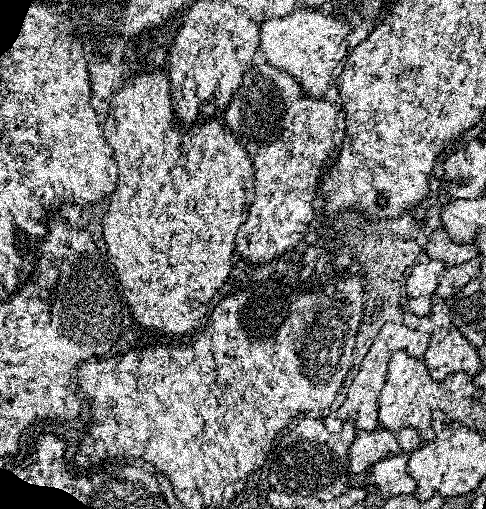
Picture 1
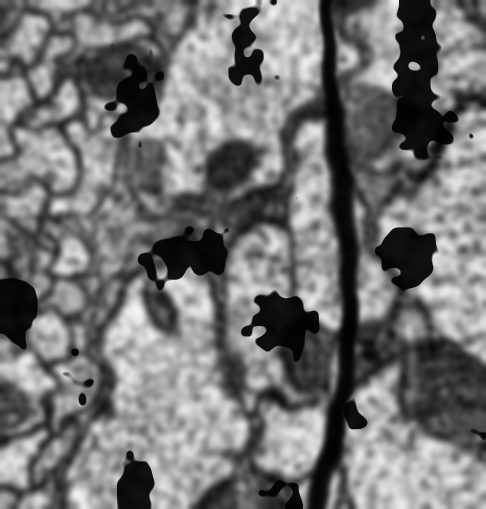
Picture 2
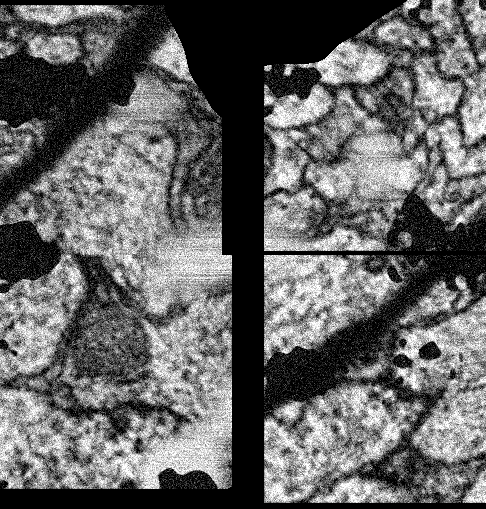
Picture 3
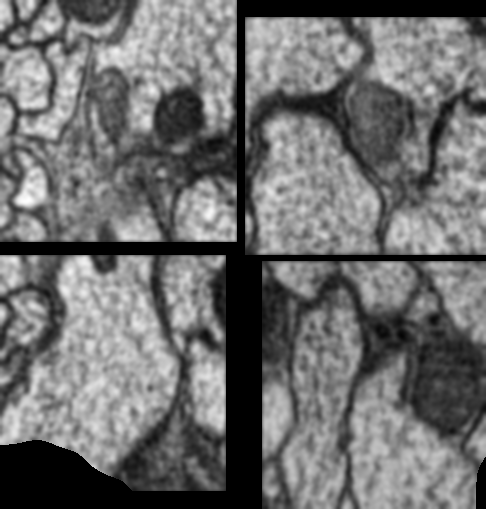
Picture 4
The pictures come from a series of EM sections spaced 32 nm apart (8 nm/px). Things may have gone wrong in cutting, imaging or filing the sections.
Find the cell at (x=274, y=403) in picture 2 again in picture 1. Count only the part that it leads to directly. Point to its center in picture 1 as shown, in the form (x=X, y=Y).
(x=305, y=46)

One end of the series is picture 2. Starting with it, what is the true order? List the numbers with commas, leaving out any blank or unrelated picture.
2, 4, 3, 1

